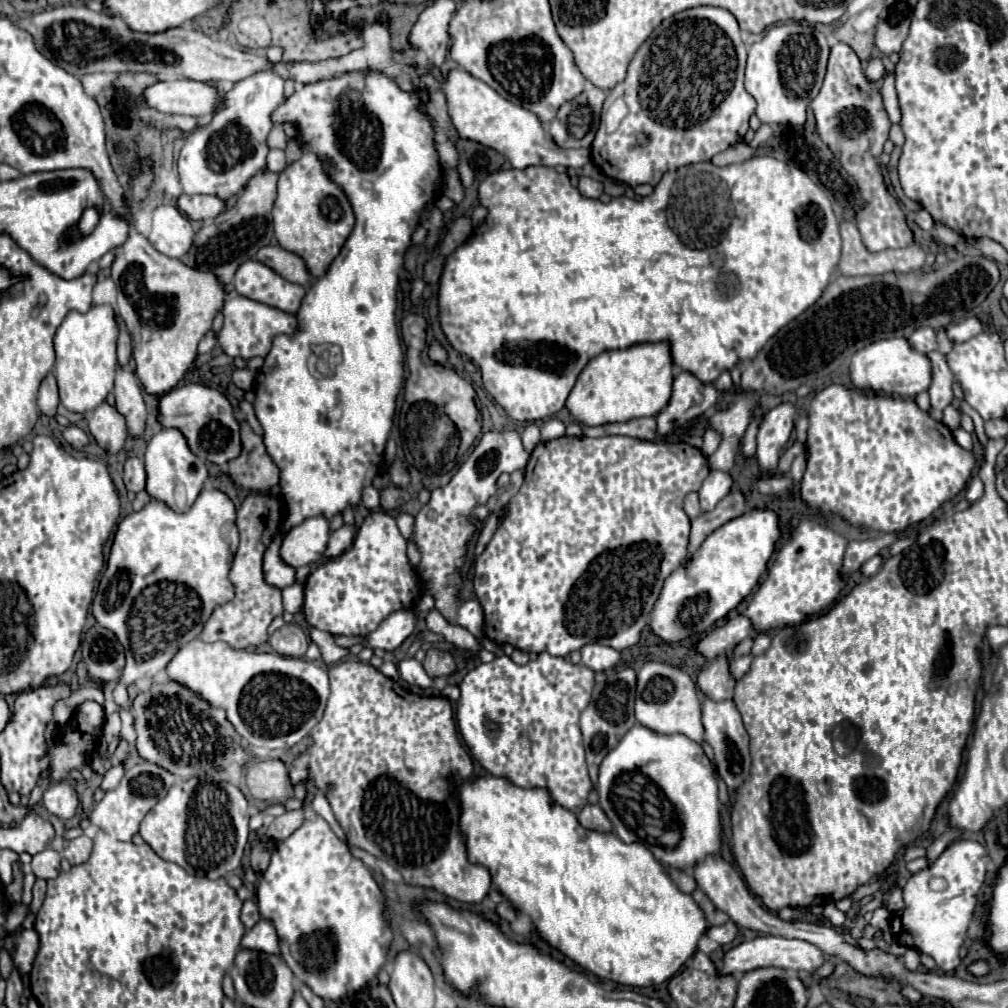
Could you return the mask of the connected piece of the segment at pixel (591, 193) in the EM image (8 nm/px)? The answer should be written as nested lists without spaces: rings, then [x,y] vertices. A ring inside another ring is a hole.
[[[581,177],[579,179],[579,191],[585,197],[599,199],[603,195],[603,183],[601,181],[595,181],[595,179],[589,179],[589,177]]]

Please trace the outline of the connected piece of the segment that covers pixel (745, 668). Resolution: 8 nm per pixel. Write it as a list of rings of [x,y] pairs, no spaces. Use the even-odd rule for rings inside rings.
[[[751,654],[731,660],[731,673],[735,680],[741,679],[749,671],[752,660]]]

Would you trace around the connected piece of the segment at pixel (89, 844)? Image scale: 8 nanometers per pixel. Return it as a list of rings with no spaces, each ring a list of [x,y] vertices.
[[[81,835],[77,839],[71,839],[67,845],[65,845],[65,851],[63,851],[63,857],[71,863],[71,865],[81,865],[89,859],[91,855],[91,849],[93,849],[93,841],[87,837],[87,835]]]

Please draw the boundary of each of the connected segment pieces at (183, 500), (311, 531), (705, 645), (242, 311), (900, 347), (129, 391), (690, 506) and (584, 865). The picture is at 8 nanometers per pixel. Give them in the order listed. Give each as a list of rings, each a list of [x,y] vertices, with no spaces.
[[[161,429],[147,445],[147,451],[145,451],[145,471],[147,471],[147,493],[153,497],[153,499],[159,499],[159,501],[165,501],[173,511],[187,511],[205,479],[209,477],[209,471],[207,471],[207,465],[195,457],[195,453],[191,453],[189,445],[187,445],[187,439],[183,437],[183,433],[179,433],[179,429]]]
[[[323,515],[309,517],[297,527],[287,531],[281,545],[281,557],[285,563],[293,567],[319,563],[325,559],[329,537],[331,537],[329,519]]]
[[[743,613],[731,615],[725,625],[717,627],[711,635],[707,635],[707,639],[697,643],[697,651],[699,653],[707,653],[707,659],[713,659],[717,655],[723,653],[731,653],[745,637],[749,637],[753,633],[753,625],[751,619],[745,617]]]
[[[229,293],[225,297],[223,315],[225,315],[225,323],[223,323],[223,329],[219,331],[219,345],[223,353],[229,357],[243,357],[243,359],[267,357],[267,353],[271,351],[271,341],[277,335],[291,335],[299,331],[297,315],[285,313],[277,307],[253,301],[237,293]]]
[[[903,337],[875,341],[875,345],[867,345],[855,353],[849,367],[849,377],[853,387],[859,391],[881,391],[885,395],[915,397],[931,383],[931,363],[923,353],[911,349]]]
[[[117,365],[113,393],[115,393],[115,401],[117,401],[115,407],[127,419],[129,433],[133,437],[139,437],[145,429],[147,411],[145,411],[145,401],[143,401],[141,387],[139,387],[135,373],[125,369],[123,365]]]
[[[695,491],[687,493],[685,497],[685,513],[689,515],[689,519],[695,519],[701,515],[701,507],[699,507],[699,495]]]
[[[491,775],[485,777],[475,777],[475,781],[471,783],[463,783],[459,787],[459,801],[461,801],[461,831],[467,839],[467,853],[469,853],[469,861],[471,863],[479,863],[483,867],[489,869],[493,885],[509,899],[513,901],[515,909],[519,913],[525,913],[533,919],[537,931],[541,933],[541,937],[557,947],[563,955],[567,955],[569,959],[573,959],[579,967],[583,967],[585,971],[619,983],[619,985],[631,985],[631,987],[653,987],[653,985],[661,985],[665,981],[669,981],[687,959],[691,959],[697,951],[697,943],[699,939],[705,935],[707,931],[707,921],[705,921],[705,913],[701,911],[701,907],[695,903],[695,899],[687,893],[681,893],[677,889],[677,885],[673,883],[671,875],[663,869],[663,865],[659,861],[655,861],[653,853],[639,843],[623,843],[615,833],[599,833],[599,831],[589,831],[585,827],[579,825],[575,813],[571,813],[569,809],[557,805],[551,801],[547,789],[521,789],[511,785],[505,779],[497,779]]]

